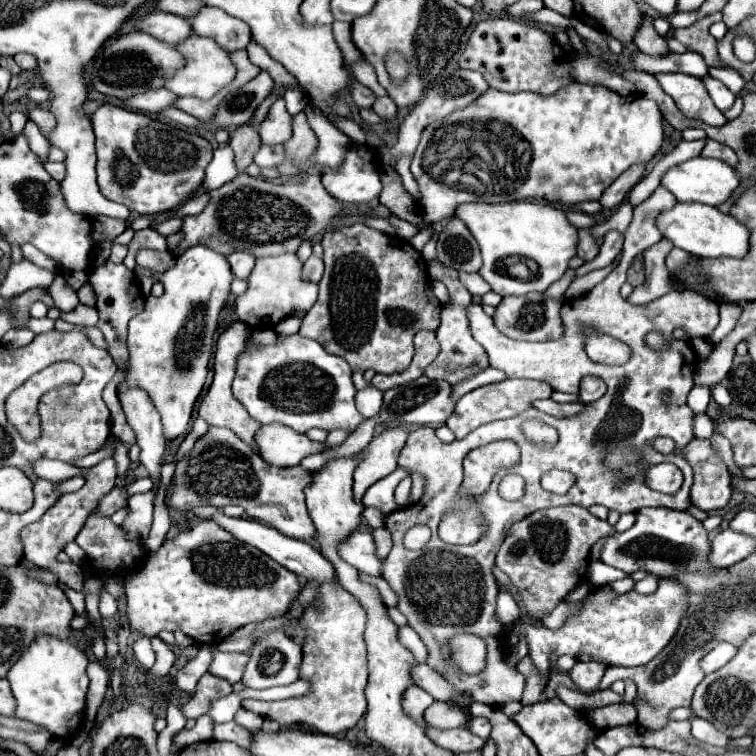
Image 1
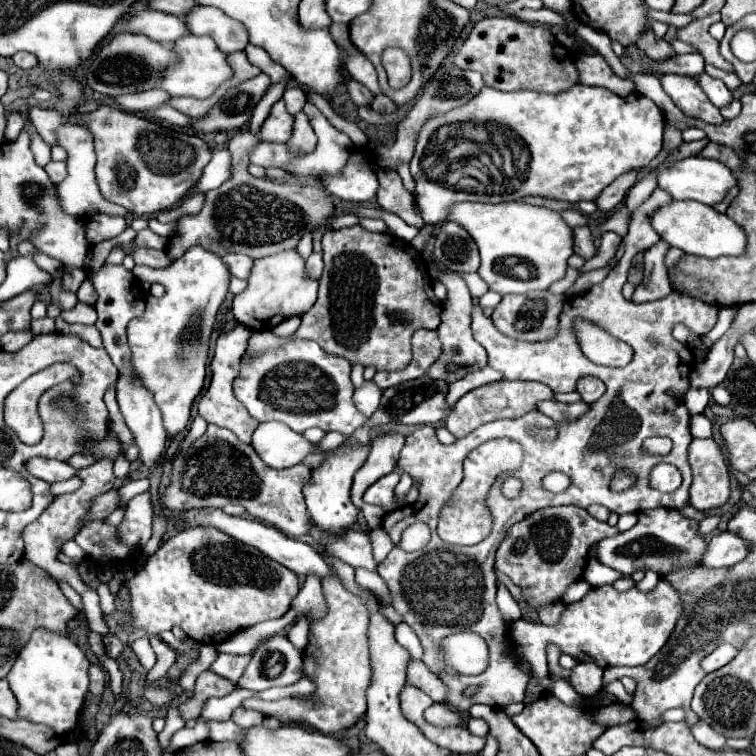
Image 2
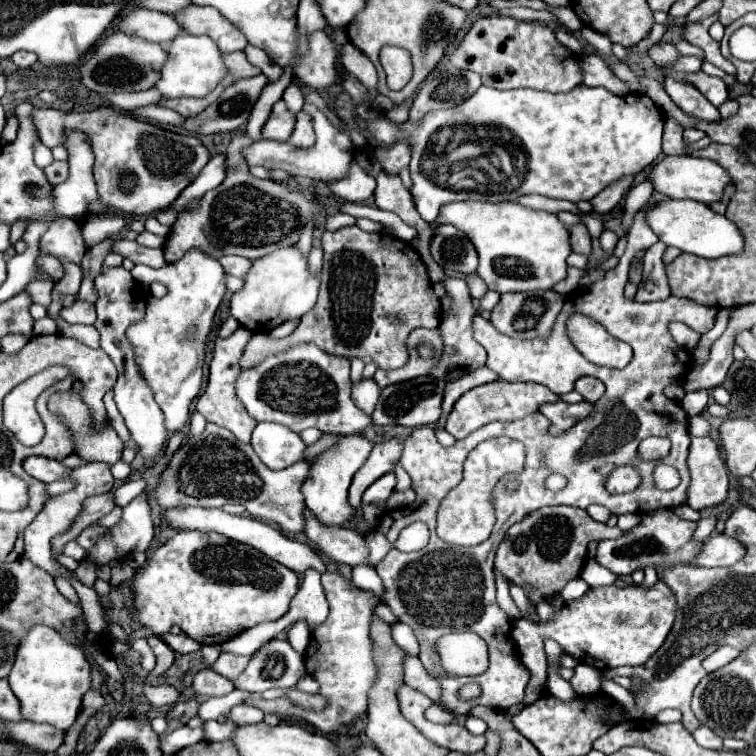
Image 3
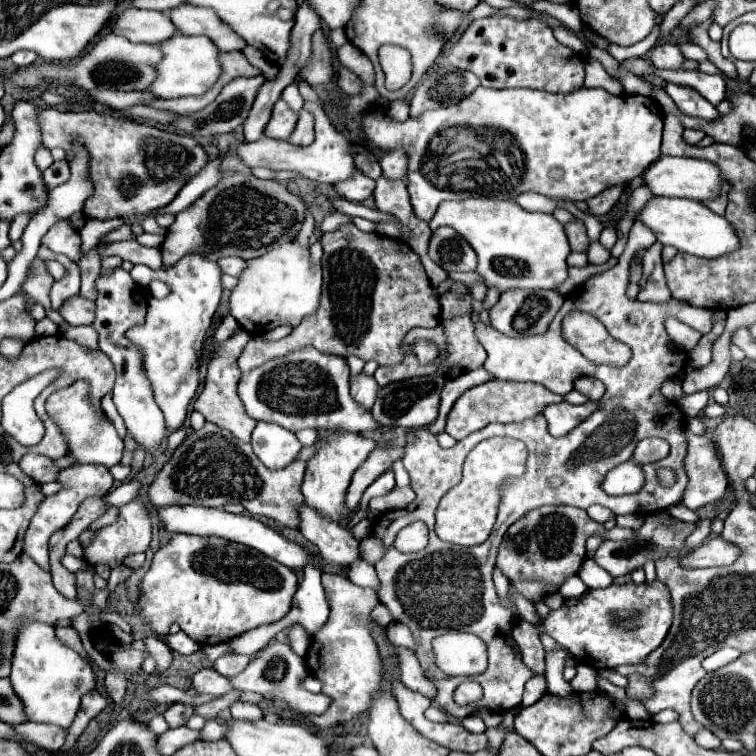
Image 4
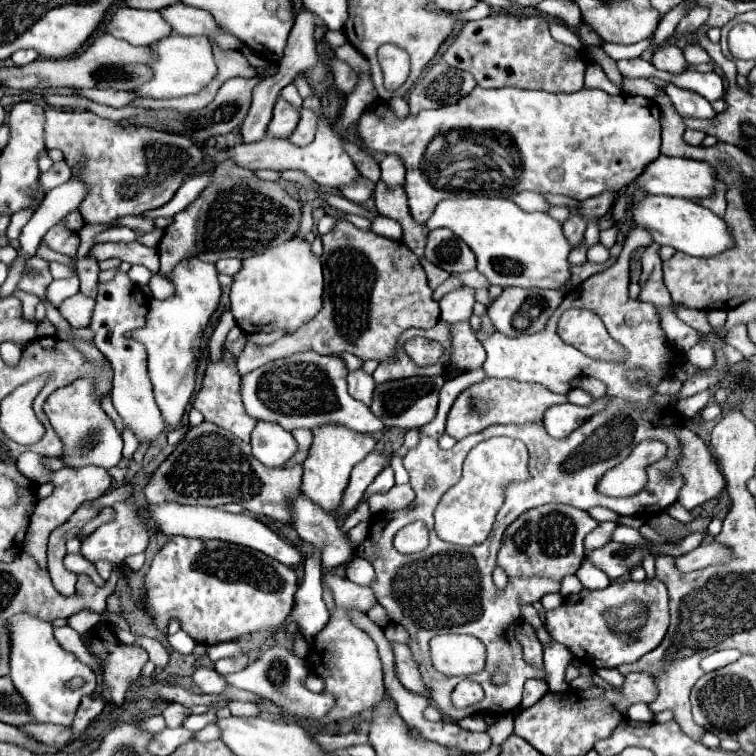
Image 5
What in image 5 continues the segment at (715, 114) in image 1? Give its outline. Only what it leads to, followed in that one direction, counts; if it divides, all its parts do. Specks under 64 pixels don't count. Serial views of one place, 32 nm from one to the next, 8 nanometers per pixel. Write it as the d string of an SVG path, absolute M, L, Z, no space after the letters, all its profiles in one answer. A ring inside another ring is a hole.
M668 84L664 88L664 92L668 94L668 98L672 100L676 112L682 116L682 118L714 118L714 110L710 106L710 102L702 96L698 96L696 92L690 92L690 90L682 90L674 84Z

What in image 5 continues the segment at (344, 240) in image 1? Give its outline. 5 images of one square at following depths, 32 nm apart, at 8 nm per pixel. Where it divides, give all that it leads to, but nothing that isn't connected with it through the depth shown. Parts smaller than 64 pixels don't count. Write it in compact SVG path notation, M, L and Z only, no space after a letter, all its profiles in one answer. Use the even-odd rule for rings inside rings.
M340 220L332 232L322 236L322 268L324 268L324 306L318 316L306 322L292 336L282 336L270 346L246 344L238 356L236 368L240 376L278 358L292 356L296 352L320 352L340 354L350 352L360 360L386 360L398 342L398 336L406 328L432 328L440 310L432 300L426 274L414 252L406 252L406 246L398 240L388 240L374 232L364 232L352 222Z

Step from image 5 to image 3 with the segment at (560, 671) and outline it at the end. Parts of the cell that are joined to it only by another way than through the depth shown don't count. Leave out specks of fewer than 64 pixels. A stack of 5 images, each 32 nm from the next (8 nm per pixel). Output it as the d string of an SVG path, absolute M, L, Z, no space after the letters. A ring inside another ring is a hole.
M560 654L556 662L548 662L548 692L560 700L572 700L572 698L576 698L576 692L572 690L570 682L566 682L558 672L562 668L562 664L560 664L562 656L564 654Z

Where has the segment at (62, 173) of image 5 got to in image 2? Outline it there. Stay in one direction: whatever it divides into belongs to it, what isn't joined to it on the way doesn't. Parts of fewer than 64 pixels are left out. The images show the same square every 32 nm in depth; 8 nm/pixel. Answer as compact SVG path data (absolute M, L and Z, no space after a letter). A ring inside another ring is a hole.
M50 162L50 180L60 184L66 178L66 162Z

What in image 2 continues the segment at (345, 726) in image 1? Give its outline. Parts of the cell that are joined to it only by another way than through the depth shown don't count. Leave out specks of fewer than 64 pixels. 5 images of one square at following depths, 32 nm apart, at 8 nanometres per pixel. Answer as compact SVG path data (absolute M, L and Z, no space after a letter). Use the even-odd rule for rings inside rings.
M336 574L322 578L322 592L328 602L328 614L320 622L310 622L310 640L304 650L304 676L318 684L314 696L318 696L322 704L314 706L302 700L266 702L260 698L250 698L242 704L266 716L276 716L282 724L297 723L326 735L334 735L336 730L354 726L356 720L366 712L366 690L372 680L370 648L366 638L370 612L366 600L348 592Z

